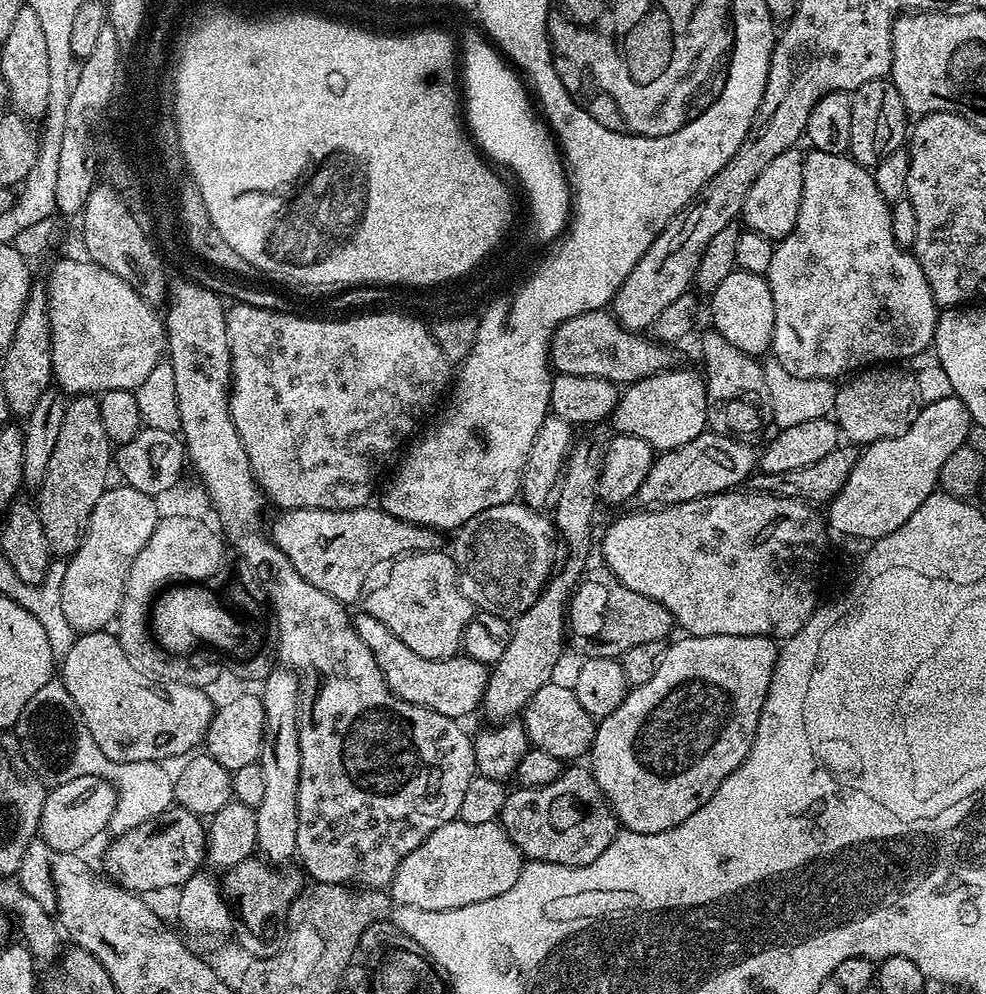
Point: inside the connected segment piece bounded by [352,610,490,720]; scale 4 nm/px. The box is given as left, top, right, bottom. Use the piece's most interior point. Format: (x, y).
(455, 686)

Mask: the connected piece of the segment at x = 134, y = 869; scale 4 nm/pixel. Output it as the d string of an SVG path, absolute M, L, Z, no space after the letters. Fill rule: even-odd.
M173 806L160 815L154 827L153 832L151 827L141 826L117 835L117 840L104 852L103 875L132 892L149 894L163 888L179 889L195 872L201 871L206 860L206 824L201 817Z

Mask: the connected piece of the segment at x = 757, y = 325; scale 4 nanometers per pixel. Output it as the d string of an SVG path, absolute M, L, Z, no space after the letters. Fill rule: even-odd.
M734 270L730 274L726 274L726 278L722 278L722 283L715 288L710 294L710 300L712 300L712 324L711 327L716 333L719 334L725 340L731 348L737 348L742 350L748 356L754 356L757 358L763 357L763 352L767 353L772 347L772 335L774 334L774 294L770 294L770 286L767 279L764 276L758 274L750 274L749 272L742 272Z

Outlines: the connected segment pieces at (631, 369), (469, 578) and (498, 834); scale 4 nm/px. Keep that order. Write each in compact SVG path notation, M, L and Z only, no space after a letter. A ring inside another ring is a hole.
M601 307L578 314L557 326L548 345L548 359L559 374L593 376L617 386L627 386L673 367L671 350L667 343L661 343L651 335L623 328L611 311Z
M513 502L502 506L490 506L474 518L470 518L462 527L455 529L450 547L450 555L456 562L456 573L460 575L460 589L466 598L470 598L473 609L505 618L515 618L523 614L544 591L558 564L558 533L551 519L544 517L543 511L530 508L523 502Z
M457 818L446 826L438 826L422 846L402 858L390 885L390 896L396 904L412 906L417 912L451 912L506 894L520 877L525 863L518 846L510 842L497 821L467 824Z

